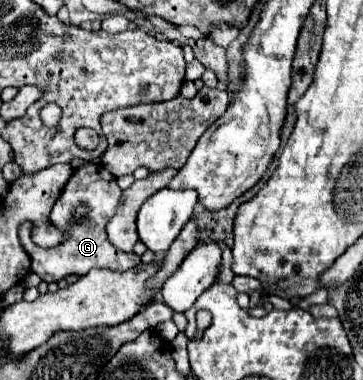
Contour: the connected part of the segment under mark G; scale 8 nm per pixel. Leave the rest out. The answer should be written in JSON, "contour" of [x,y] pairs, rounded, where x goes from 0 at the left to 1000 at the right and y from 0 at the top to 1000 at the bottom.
{"contour":[[[242,426],[242,432],[226,432],[220,442],[204,447],[204,458],[193,463],[187,484],[176,489],[176,505],[171,516],[160,521],[160,532],[149,537],[143,558],[138,558],[138,579],[149,595],[176,595],[187,600],[193,579],[198,579],[198,553],[215,542],[215,537],[237,537],[248,547],[242,568],[209,595],[209,600],[193,600],[198,611],[187,611],[182,632],[171,637],[171,647],[154,647],[154,653],[110,653],[110,647],[94,647],[88,642],[88,626],[83,626],[83,605],[88,605],[88,584],[66,584],[50,605],[50,621],[55,621],[55,642],[61,653],[77,663],[83,684],[88,684],[88,716],[105,721],[121,742],[160,742],[193,721],[215,721],[215,726],[231,726],[242,721],[253,705],[298,705],[298,711],[358,711],[369,700],[386,695],[386,674],[375,674],[369,663],[336,663],[325,658],[314,642],[303,642],[298,621],[292,621],[292,589],[298,579],[320,563],[320,547],[325,547],[325,532],[331,532],[331,516],[336,516],[336,500],[331,489],[320,484],[320,468],[292,453],[292,442],[281,442],[281,432],[259,432],[259,426]]]}

